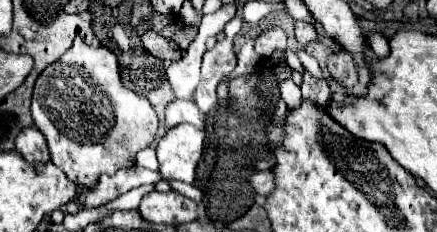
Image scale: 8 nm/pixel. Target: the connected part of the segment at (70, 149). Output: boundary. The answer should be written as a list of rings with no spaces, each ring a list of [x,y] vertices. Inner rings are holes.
[[[75,38],[73,46],[55,64],[39,74],[31,100],[31,116],[37,130],[41,130],[41,134],[47,138],[51,162],[61,168],[73,184],[81,188],[91,188],[93,184],[97,184],[101,174],[111,176],[121,168],[133,166],[135,154],[153,142],[159,124],[151,102],[121,84],[115,54],[105,46],[87,46],[81,38]]]

